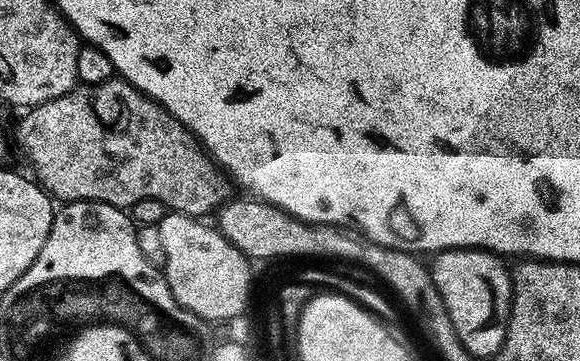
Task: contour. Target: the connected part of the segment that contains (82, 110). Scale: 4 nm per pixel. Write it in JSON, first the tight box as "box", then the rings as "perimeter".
{"box":[17,79,231,219],"perimeter":[[[114,79],[104,81],[98,85],[78,84],[68,95],[59,95],[59,99],[51,99],[42,105],[26,108],[22,113],[25,114],[17,121],[17,145],[21,148],[22,155],[29,160],[30,167],[33,168],[34,174],[32,173],[32,176],[36,178],[41,188],[58,202],[102,201],[108,205],[114,205],[117,209],[128,210],[144,197],[150,197],[162,201],[166,210],[174,213],[185,213],[188,217],[201,219],[206,216],[204,213],[210,212],[209,214],[212,214],[220,209],[226,201],[230,200],[229,185],[231,186],[231,181],[225,170],[205,152],[201,142],[194,137],[192,131],[186,125],[179,123],[179,119],[171,116],[160,103],[153,101],[145,93],[140,93],[130,81]]]}

